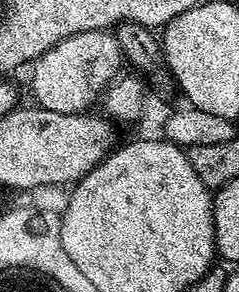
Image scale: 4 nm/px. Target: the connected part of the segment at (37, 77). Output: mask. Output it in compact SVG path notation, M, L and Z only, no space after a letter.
M101 29L100 31L84 31L80 35L72 35L56 47L52 47L33 62L34 74L30 77L30 89L34 92L37 108L48 111L60 111L61 113L80 113L91 108L90 104L97 102L105 94L106 90L114 84L119 76L118 68L124 65L124 58L118 46L113 32Z

